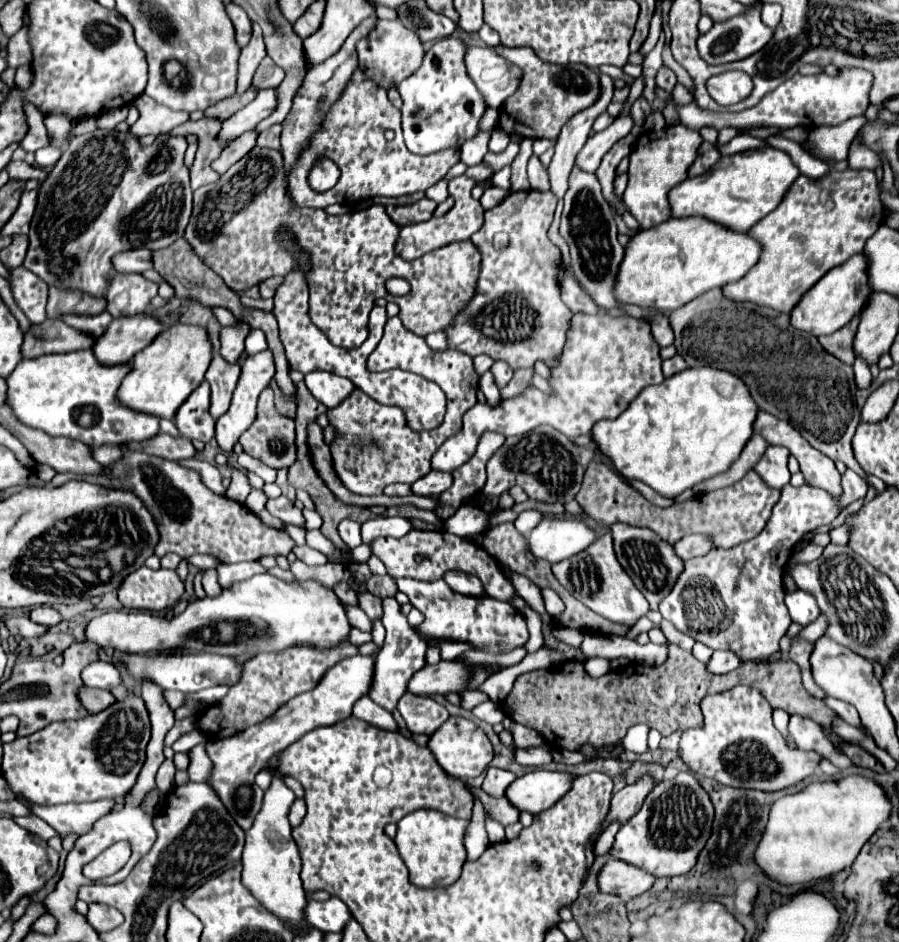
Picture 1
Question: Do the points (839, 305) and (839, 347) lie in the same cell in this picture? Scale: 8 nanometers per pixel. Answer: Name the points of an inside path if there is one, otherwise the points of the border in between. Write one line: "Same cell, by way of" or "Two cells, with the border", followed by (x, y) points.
Two cells, with the border (817, 337), (829, 335), (840, 330), (845, 324), (848, 324), (848, 321), (852, 320), (852, 317), (859, 315)

